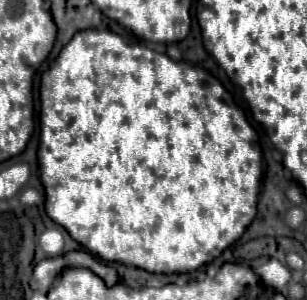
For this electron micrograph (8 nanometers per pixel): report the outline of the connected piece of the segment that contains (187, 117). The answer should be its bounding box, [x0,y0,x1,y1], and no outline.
[39,29,261,273]

